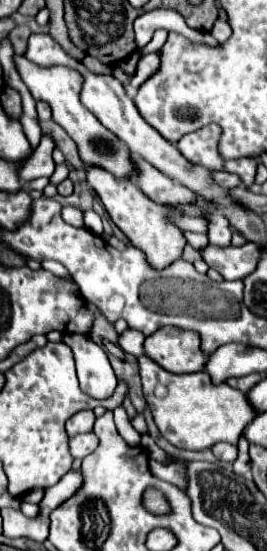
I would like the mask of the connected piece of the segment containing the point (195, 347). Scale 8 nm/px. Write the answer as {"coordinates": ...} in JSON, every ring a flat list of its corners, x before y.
{"coordinates":[[160,327,154,335,146,337,144,353,154,359,154,363,176,375,202,371,206,363,206,357,200,351,198,333,176,327]]}

